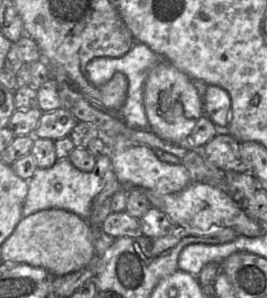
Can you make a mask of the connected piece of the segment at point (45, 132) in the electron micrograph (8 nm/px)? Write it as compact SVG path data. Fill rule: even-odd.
M64 108L43 112L32 135L35 138L56 141L69 136L77 123L78 120Z

